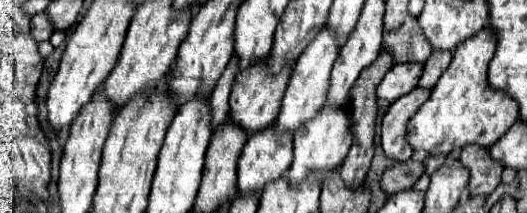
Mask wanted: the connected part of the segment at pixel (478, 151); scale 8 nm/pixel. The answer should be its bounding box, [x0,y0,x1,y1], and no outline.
[460,144,504,194]

